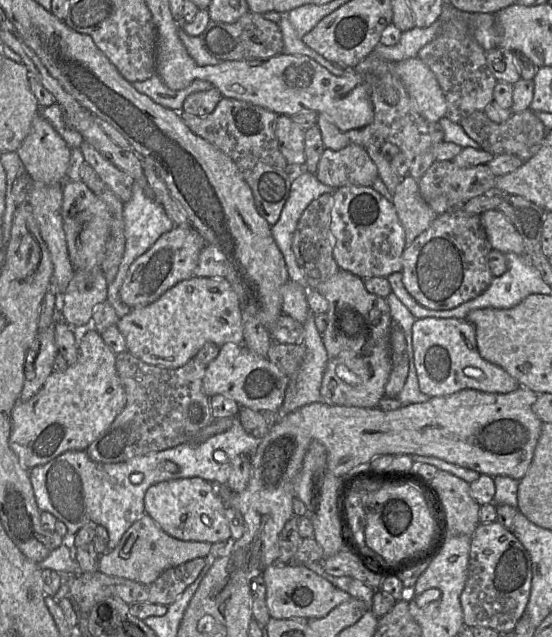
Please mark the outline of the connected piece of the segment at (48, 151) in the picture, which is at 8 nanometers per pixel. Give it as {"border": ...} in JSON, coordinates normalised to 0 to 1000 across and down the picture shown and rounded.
{"border":[[[72,177],[31,239],[60,284],[114,290],[121,283],[129,234]]]}

